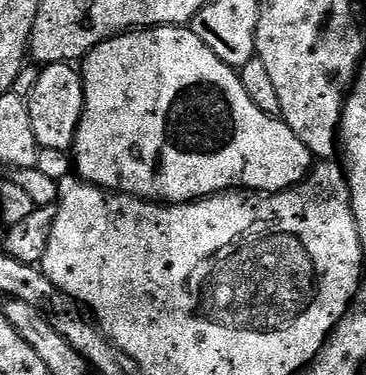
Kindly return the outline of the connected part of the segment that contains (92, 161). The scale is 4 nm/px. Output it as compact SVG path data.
M150 26L118 34L116 38L100 42L94 50L89 51L80 63L79 73L85 89L85 107L77 125L77 134L73 137L71 155L73 154L74 160L77 161L76 173L87 182L109 188L127 188L134 193L146 194L149 197L188 200L208 191L235 188L236 186L259 188L260 190L291 188L300 186L311 173L315 159L303 144L303 140L299 140L297 133L280 117L260 110L255 104L255 100L251 100L251 96L247 96L247 88L243 88L240 73L223 60L219 60L219 56L215 56L215 52L211 52L211 48L207 48L207 44L203 44L203 40L199 40L199 36L195 36L195 32L191 28Z

